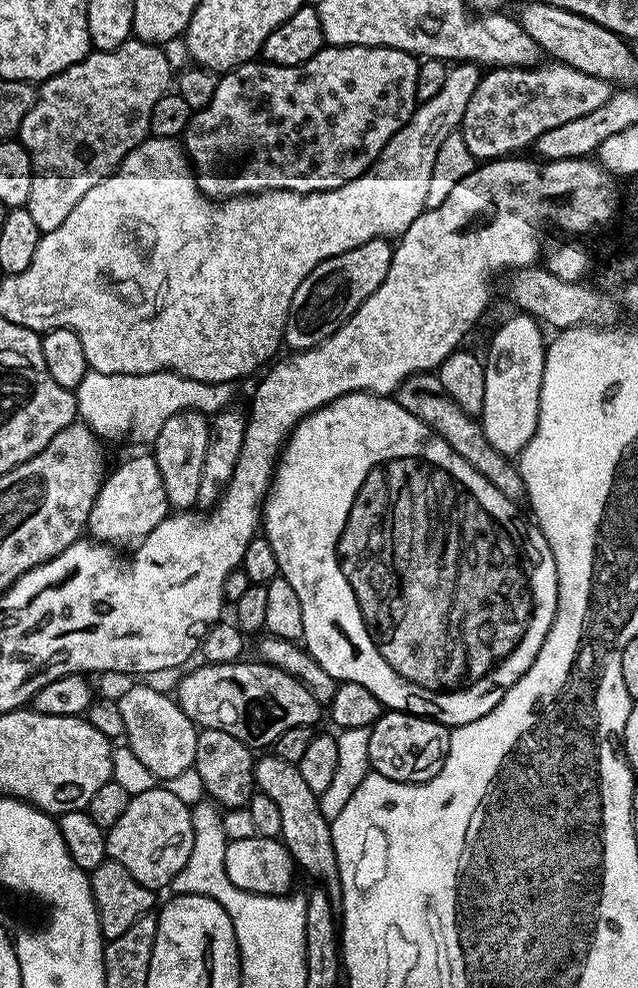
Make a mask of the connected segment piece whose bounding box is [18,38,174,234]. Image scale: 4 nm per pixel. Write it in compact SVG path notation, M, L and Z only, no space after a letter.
M129 38L125 44L109 52L89 51L85 60L78 62L74 66L70 66L56 76L51 76L49 80L45 80L39 85L34 106L30 106L26 118L22 118L22 126L18 133L18 139L20 145L30 154L32 185L30 186L30 198L26 207L30 218L34 218L34 222L37 224L40 233L43 234L50 230L58 230L58 226L62 226L62 222L66 222L66 217L70 214L70 210L74 210L74 206L78 206L78 202L82 199L82 194L88 193L89 190L94 190L94 186L98 186L98 182L102 182L107 176L112 175L117 166L124 161L126 154L130 154L130 150L137 148L149 135L150 110L154 110L154 102L158 102L158 98L162 98L164 93L169 91L170 85L174 80L172 64L168 61L168 56L164 51L165 49L163 47L148 44L145 40Z

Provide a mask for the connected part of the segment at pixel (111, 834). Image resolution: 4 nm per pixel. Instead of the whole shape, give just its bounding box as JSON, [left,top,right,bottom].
[104,786,194,890]

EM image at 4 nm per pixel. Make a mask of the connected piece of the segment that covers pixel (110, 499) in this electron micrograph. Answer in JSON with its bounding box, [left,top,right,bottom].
[87,455,170,546]

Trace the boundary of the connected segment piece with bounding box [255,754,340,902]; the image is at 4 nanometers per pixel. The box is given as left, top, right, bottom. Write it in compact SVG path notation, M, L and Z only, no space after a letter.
M275 754L259 757L255 768L256 786L268 798L273 799L281 811L282 830L280 839L287 846L297 867L318 879L336 902L340 898L340 879L337 870L337 856L334 854L333 834L329 817L324 816L319 795L304 781L299 765L286 762Z

